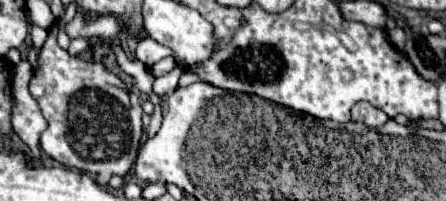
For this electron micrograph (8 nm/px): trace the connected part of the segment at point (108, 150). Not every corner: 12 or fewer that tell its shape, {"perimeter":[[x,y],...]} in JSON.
{"perimeter":[[57,45],[29,91],[61,165],[123,177],[143,109],[105,63]]}

